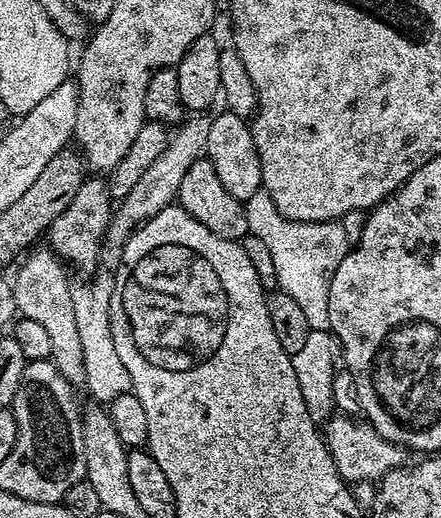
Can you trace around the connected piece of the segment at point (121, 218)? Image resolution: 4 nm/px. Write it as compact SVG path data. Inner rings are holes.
M192 113L171 132L166 149L162 149L158 161L154 161L154 165L150 165L150 169L146 169L146 173L138 177L134 189L130 189L130 193L126 193L126 197L119 200L112 222L108 224L106 239L109 244L112 242L122 245L147 219L177 202L185 173L190 170L190 165L194 165L194 161L201 159L206 152L206 136L210 134L211 124L211 114Z

